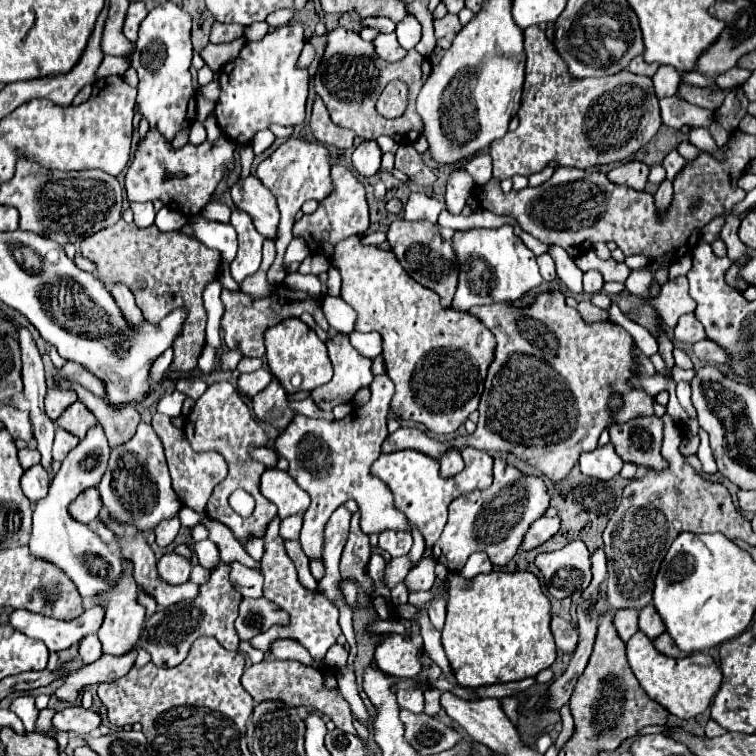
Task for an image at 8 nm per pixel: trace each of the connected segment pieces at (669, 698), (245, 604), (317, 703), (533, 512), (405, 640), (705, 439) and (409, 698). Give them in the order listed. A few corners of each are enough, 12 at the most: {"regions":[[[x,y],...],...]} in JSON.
{"regions":[[[641,632],[627,660],[677,718],[705,712],[721,684],[711,656],[663,656]],[[243,598],[235,630],[251,640],[289,616],[265,598]],[[295,660],[245,668],[255,702],[283,700],[313,708],[346,734],[353,716],[341,694],[325,690],[321,672]],[[495,460],[495,480],[449,504],[433,558],[505,566],[549,506],[545,482]],[[391,634],[375,648],[381,672],[421,672],[420,634]],[[699,427],[700,445],[697,456],[702,471],[718,471],[708,434]],[[399,690],[401,710],[423,712],[421,690]]]}

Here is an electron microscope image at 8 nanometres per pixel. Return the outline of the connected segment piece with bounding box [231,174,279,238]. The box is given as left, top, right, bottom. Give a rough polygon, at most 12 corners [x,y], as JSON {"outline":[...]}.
{"outline":[[257,176],[231,188],[239,210],[265,238],[279,224],[277,202]]}

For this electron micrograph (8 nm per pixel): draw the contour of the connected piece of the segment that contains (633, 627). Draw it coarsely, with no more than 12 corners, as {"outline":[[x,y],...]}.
{"outline":[[615,610],[613,626],[623,642],[637,632],[637,610]]}

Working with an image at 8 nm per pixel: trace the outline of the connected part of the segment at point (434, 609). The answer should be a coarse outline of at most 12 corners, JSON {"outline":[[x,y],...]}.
{"outline":[[445,598],[429,606],[429,620],[437,630],[445,622]]}

